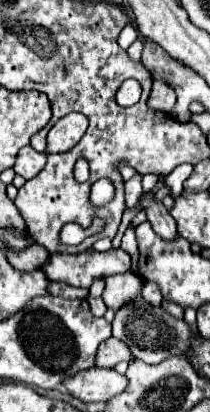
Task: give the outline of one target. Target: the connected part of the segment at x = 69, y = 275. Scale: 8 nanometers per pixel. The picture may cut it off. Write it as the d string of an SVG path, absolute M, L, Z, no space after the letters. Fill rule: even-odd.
M87 249L85 253L53 253L49 261L43 265L49 281L67 283L73 287L85 287L97 277L109 277L115 273L125 273L131 267L131 257L123 249L109 249L99 253L95 249Z

